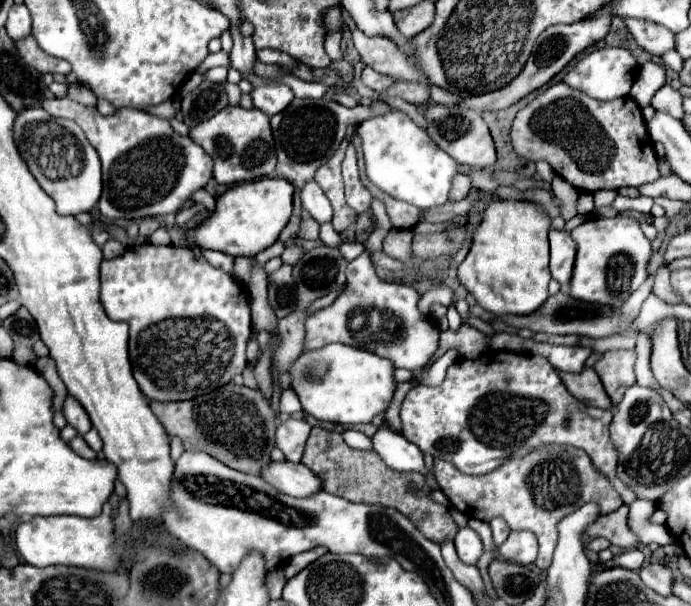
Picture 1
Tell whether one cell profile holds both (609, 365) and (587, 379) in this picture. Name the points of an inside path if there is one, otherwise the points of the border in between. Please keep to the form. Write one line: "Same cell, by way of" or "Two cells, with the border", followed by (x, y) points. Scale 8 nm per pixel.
Two cells, with the border (594, 367), (606, 389), (606, 394), (608, 394), (612, 401), (613, 407)

